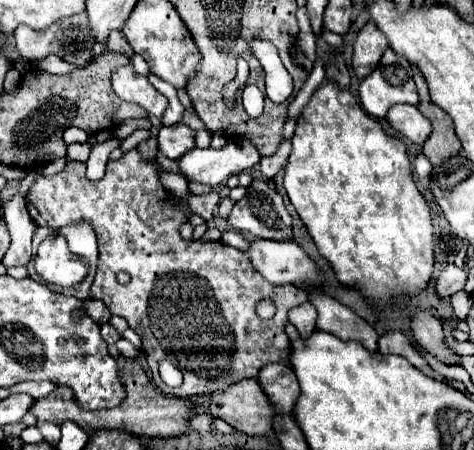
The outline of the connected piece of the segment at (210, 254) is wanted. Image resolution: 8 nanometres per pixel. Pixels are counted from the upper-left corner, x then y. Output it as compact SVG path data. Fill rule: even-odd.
M137 150L127 152L119 160L107 162L107 172L103 180L91 182L85 178L83 162L67 162L65 170L53 176L35 176L35 182L27 194L27 208L37 226L49 226L59 230L61 226L89 220L95 228L99 242L99 266L91 286L95 300L101 300L111 314L121 316L129 322L145 346L145 358L151 370L153 384L165 394L175 398L191 398L201 394L211 394L223 390L239 380L255 378L265 364L281 362L289 364L291 342L285 336L287 312L303 302L307 302L307 290L293 284L271 284L253 266L247 256L221 242L185 242L179 234L181 224L193 214L185 198L169 192L161 180L159 172L163 168L145 160ZM123 270L131 276L127 284L117 282L117 272ZM259 300L273 300L277 314L271 320L263 320L255 312ZM161 360L169 360L183 374L183 384L179 388L167 388L159 378L157 366Z

